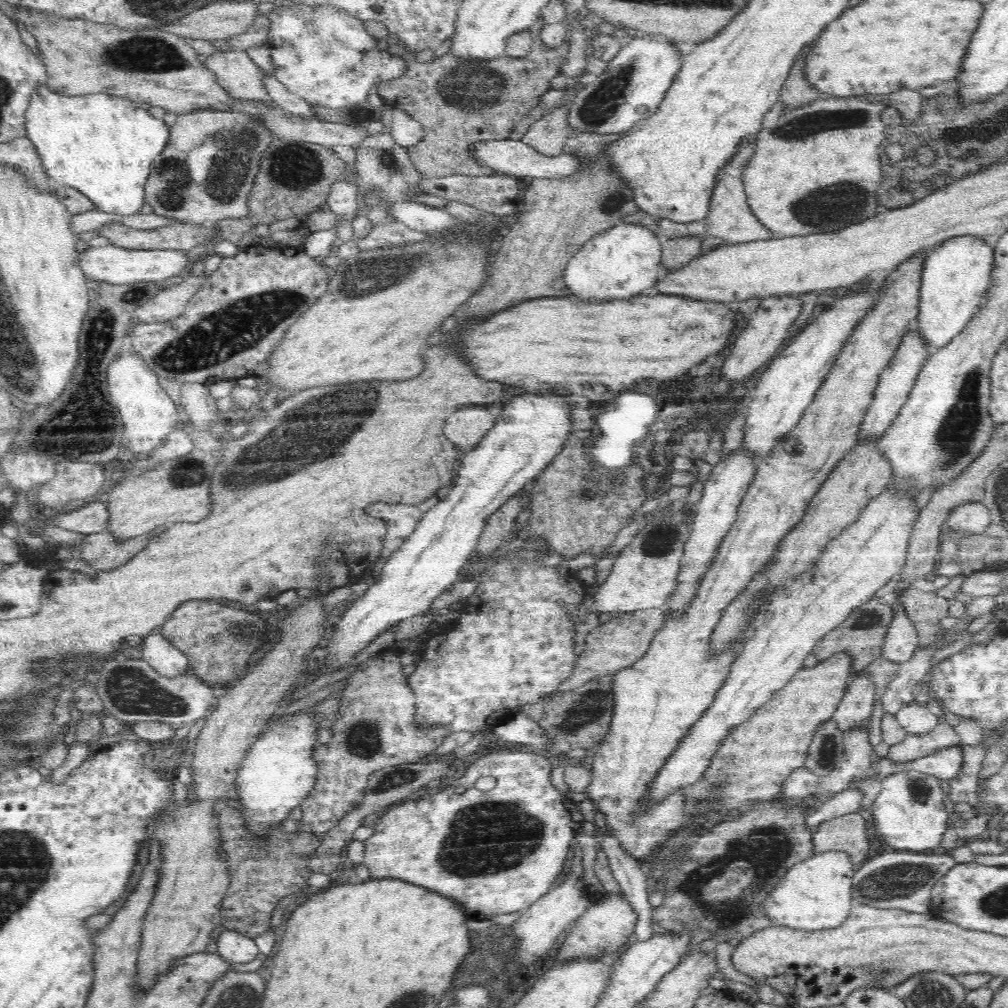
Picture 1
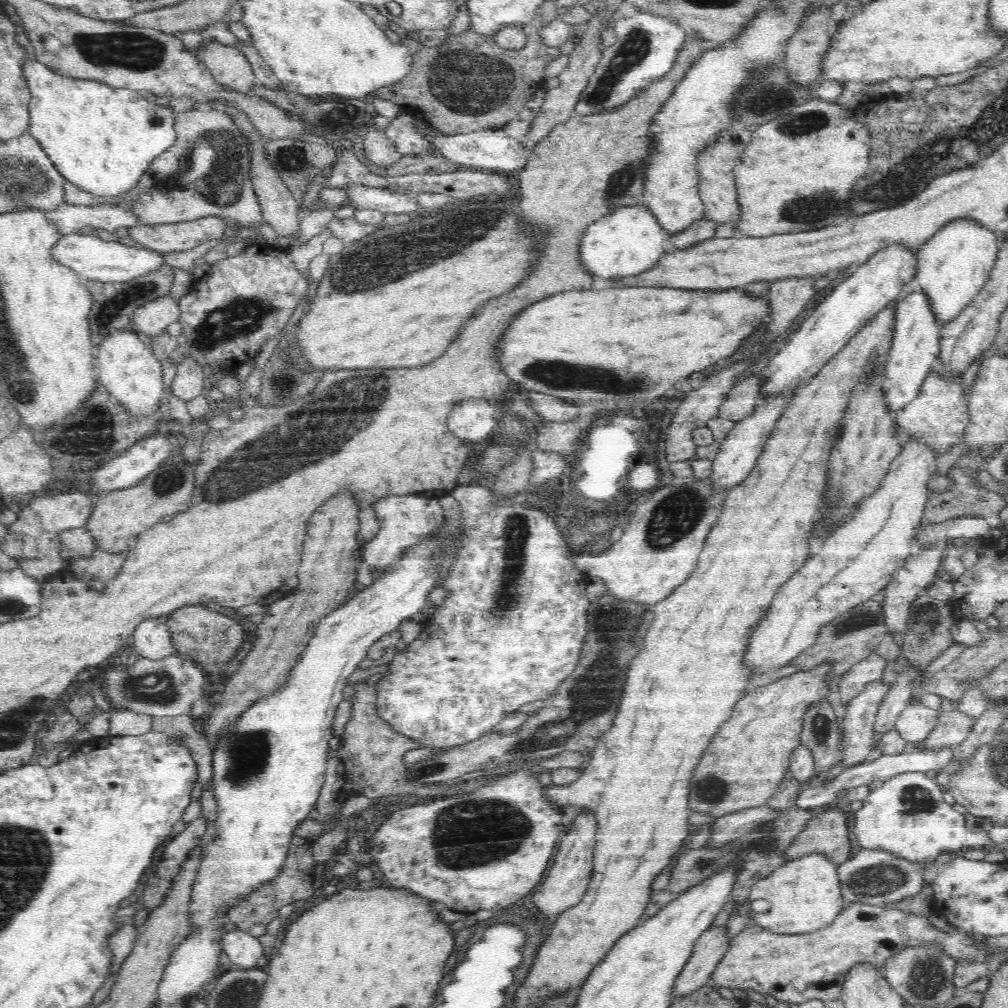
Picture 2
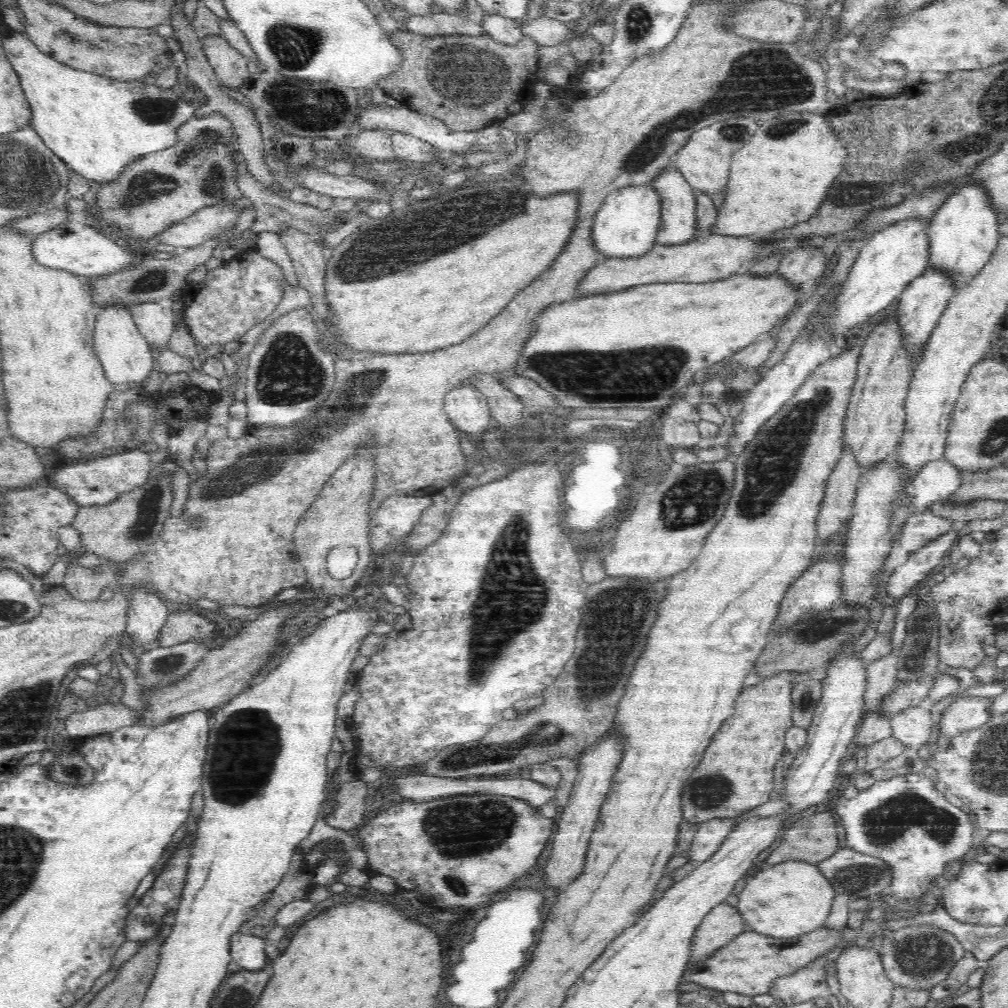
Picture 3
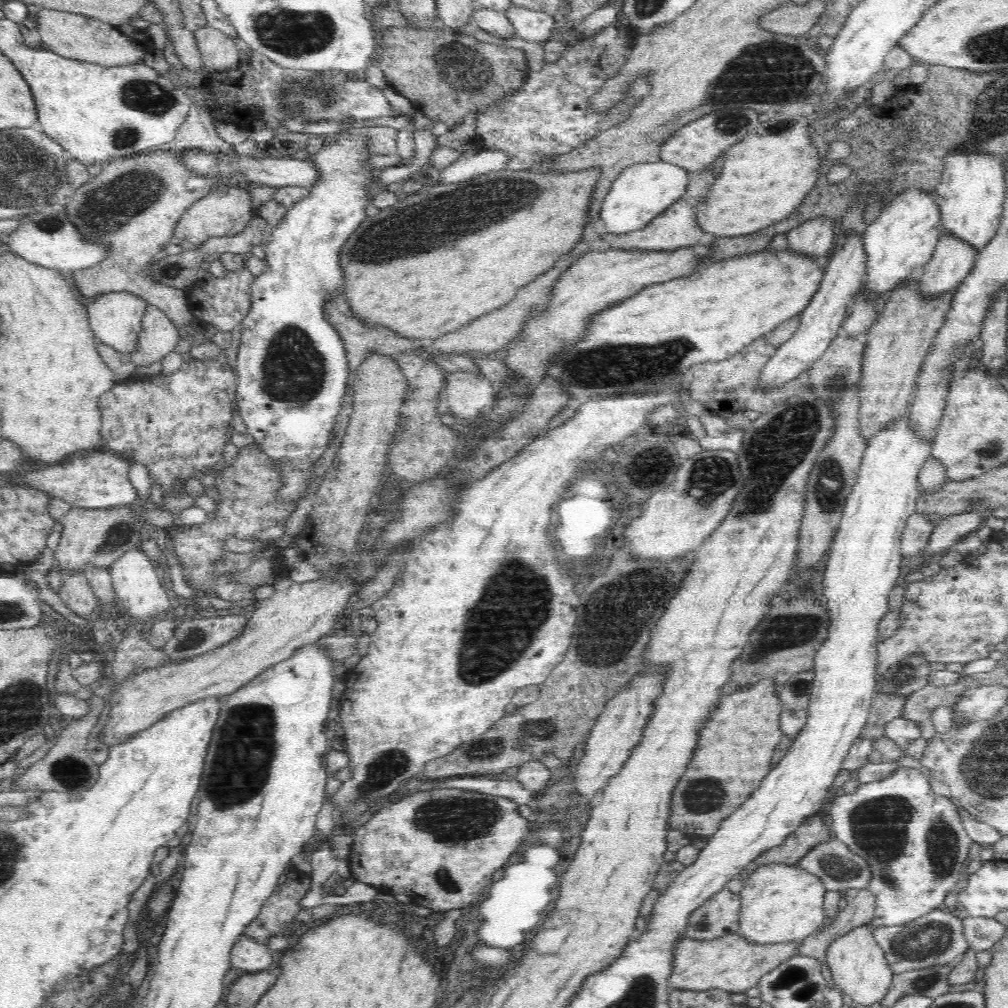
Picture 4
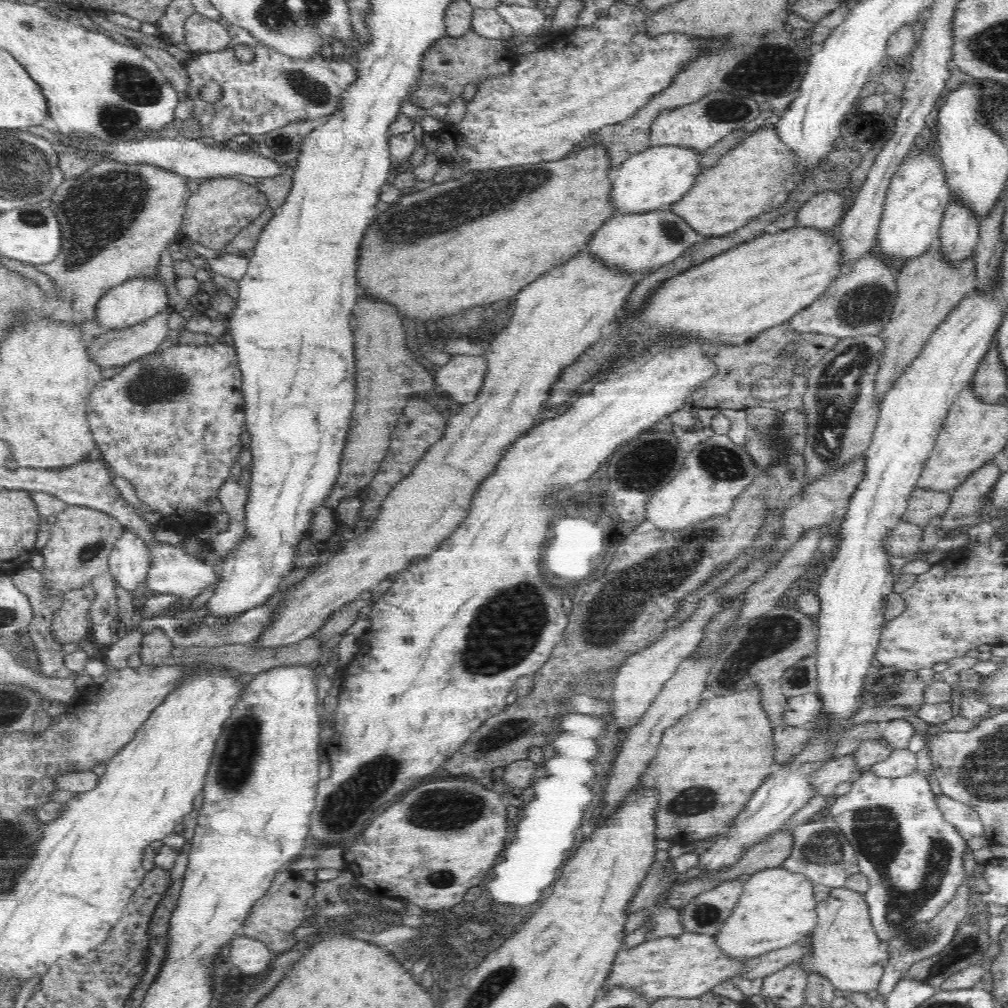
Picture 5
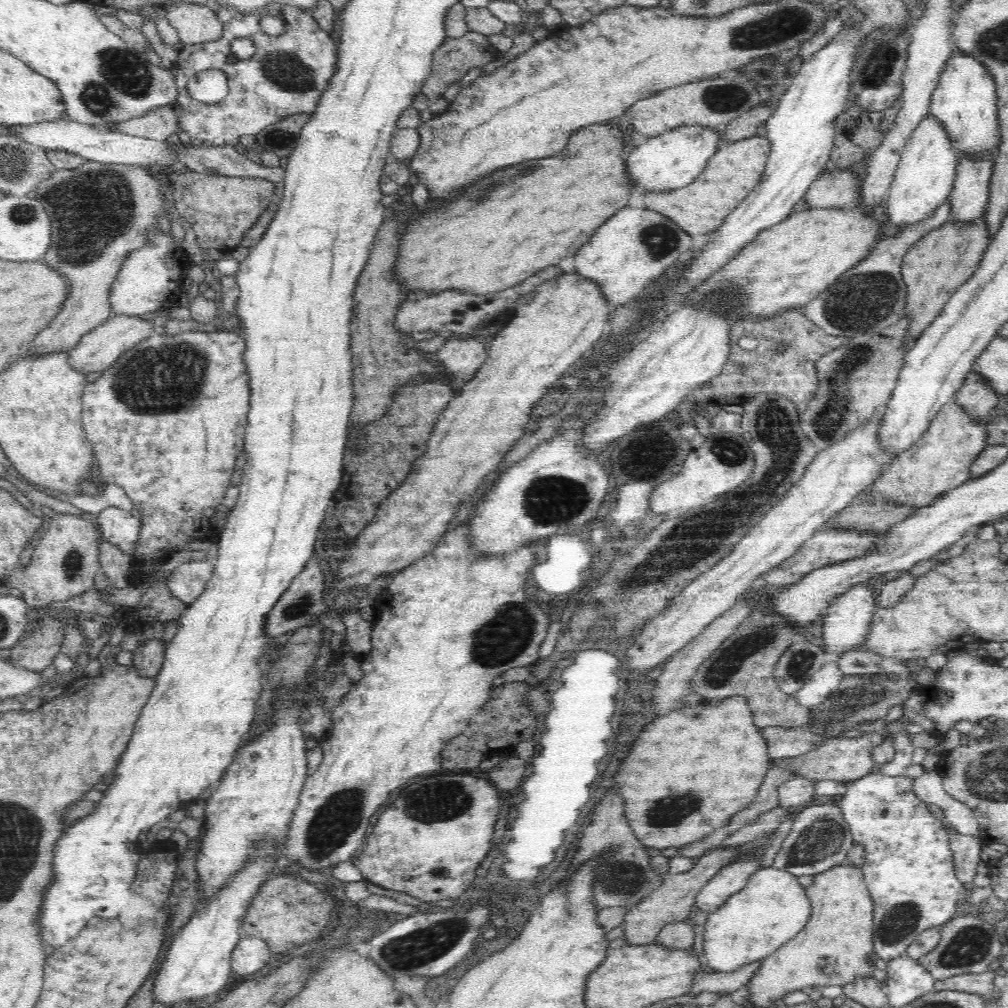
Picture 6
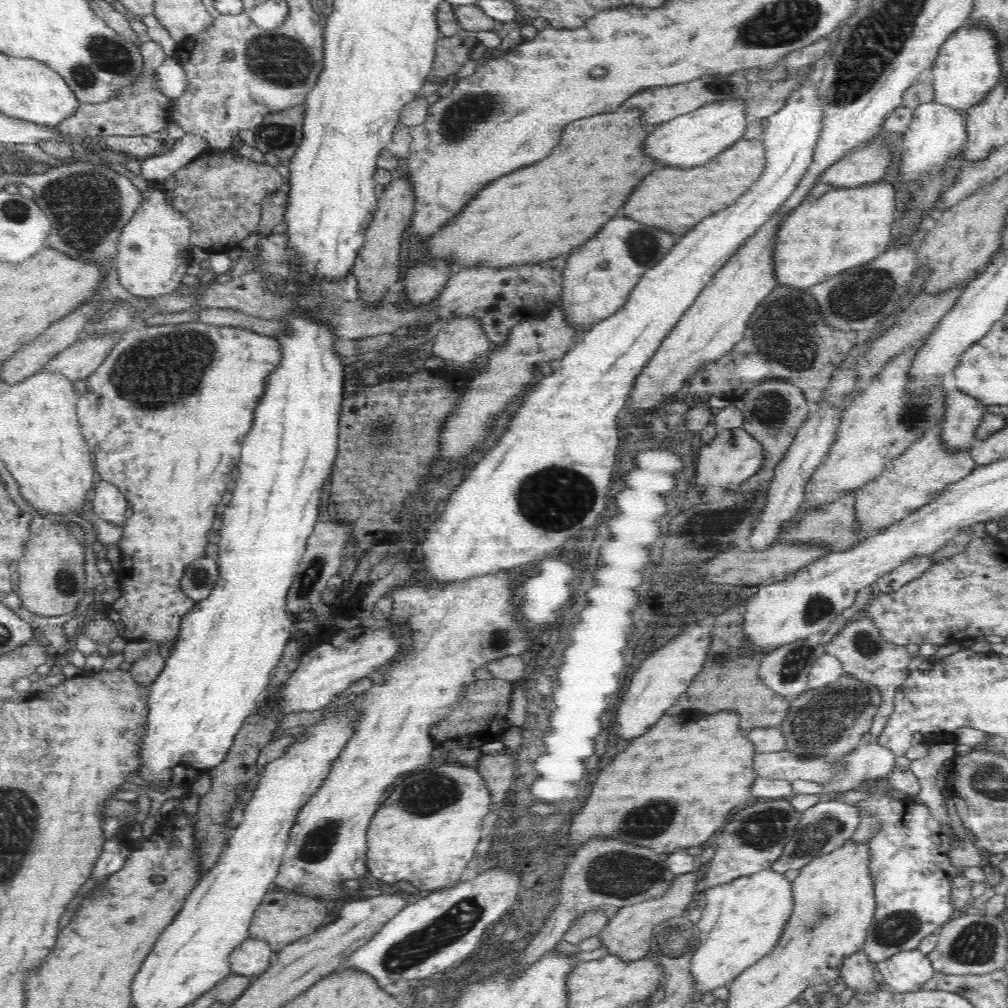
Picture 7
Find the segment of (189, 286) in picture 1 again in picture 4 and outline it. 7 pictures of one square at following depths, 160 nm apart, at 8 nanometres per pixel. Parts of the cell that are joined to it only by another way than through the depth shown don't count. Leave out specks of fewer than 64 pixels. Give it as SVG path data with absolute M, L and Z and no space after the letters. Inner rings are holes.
M148 305L143 317L138 346L127 357L137 366L150 366L172 352L181 340L173 321L158 307Z

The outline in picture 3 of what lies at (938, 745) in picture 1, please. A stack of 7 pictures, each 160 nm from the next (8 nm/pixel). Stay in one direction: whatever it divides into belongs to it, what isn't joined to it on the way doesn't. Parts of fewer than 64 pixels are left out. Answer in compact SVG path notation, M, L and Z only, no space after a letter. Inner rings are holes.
M956 696L949 706L942 711L939 735L948 739L959 736L986 724L992 716L989 706L993 698Z

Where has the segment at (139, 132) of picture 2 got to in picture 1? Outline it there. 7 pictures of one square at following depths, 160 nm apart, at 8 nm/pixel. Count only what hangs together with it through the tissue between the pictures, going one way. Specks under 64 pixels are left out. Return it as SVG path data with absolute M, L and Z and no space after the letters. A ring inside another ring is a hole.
M46 84L36 88L25 114L27 137L34 143L45 171L53 182L79 190L102 212L134 216L142 210L146 180L154 159L164 150L169 139L170 127L163 119L150 116L148 111L138 108L136 102L126 98L96 93L62 96L61 93L52 92Z

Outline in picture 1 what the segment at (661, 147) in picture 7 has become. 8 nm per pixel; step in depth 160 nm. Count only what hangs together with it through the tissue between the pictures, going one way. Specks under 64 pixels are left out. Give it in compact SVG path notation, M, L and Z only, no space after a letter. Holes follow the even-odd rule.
M614 223L612 228L592 236L586 240L586 244L582 245L583 248L568 260L568 266L563 276L571 296L575 296L579 300L589 300L589 302L594 302L594 300L595 302L630 300L630 298L642 294L646 288L654 286L663 273L661 266L663 244L660 243L658 236L641 224Z

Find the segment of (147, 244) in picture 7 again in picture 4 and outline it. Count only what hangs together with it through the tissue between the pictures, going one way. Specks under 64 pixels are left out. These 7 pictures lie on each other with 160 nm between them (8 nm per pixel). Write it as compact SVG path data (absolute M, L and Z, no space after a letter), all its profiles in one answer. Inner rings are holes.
M133 292L105 293L87 302L89 327L102 344L111 346L120 354L128 355L128 352L134 352L138 346L138 336L148 305L150 304Z

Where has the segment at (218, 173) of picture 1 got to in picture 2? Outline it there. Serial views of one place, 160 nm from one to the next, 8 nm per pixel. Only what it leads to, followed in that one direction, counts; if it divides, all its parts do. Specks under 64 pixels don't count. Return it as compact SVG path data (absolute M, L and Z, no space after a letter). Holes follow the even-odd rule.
M201 108L176 113L173 127L177 134L176 142L150 163L140 182L132 190L122 195L133 206L130 212L144 225L181 223L206 216L218 216L234 220L242 228L261 226L264 222L262 211L250 177L250 145L248 139L242 137L242 131L234 120L222 112Z

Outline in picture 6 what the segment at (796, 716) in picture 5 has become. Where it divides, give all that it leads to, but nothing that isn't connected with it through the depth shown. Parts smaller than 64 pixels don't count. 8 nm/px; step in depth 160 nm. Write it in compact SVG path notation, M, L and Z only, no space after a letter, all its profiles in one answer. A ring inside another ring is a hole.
M836 660L822 664L822 668L810 676L804 686L793 694L800 706L812 708L828 700L828 696L839 686L845 677Z

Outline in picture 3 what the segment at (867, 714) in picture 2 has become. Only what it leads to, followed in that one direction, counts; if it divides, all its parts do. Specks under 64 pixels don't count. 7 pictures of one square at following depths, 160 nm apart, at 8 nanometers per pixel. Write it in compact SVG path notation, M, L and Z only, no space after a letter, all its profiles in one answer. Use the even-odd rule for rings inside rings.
M901 648L892 650L888 656L878 658L867 667L866 688L863 694L863 710L866 713L878 709L882 698L888 696L896 687L900 650Z

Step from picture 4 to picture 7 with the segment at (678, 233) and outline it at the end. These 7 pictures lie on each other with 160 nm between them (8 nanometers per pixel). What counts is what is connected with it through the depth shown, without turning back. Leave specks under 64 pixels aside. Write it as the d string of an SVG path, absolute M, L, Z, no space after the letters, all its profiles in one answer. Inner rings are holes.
M626 216L610 220L602 232L598 232L594 238L582 244L582 248L575 249L568 255L559 299L566 311L568 323L578 327L579 332L584 332L592 324L618 312L644 272L654 268L674 244L676 240L672 233L658 227L640 222L636 224Z

